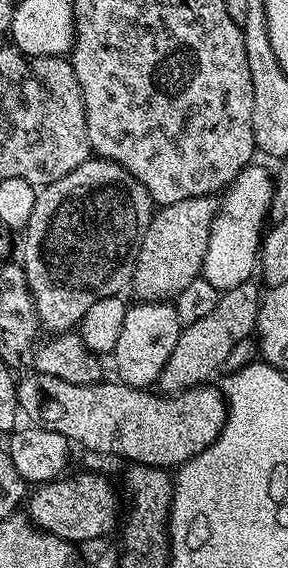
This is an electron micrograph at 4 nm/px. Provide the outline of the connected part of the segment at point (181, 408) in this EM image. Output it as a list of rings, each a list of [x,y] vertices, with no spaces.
[[[35,370],[29,373],[29,376],[21,375],[16,385],[18,406],[23,419],[29,425],[42,430],[54,430],[54,434],[62,434],[73,445],[81,444],[88,452],[121,456],[122,459],[128,460],[124,462],[146,464],[150,468],[172,470],[202,454],[202,450],[209,448],[218,438],[228,417],[228,405],[219,387],[201,386],[175,394],[157,394],[152,390],[132,388],[129,384],[119,382],[71,384],[62,378],[54,378],[50,374]]]

